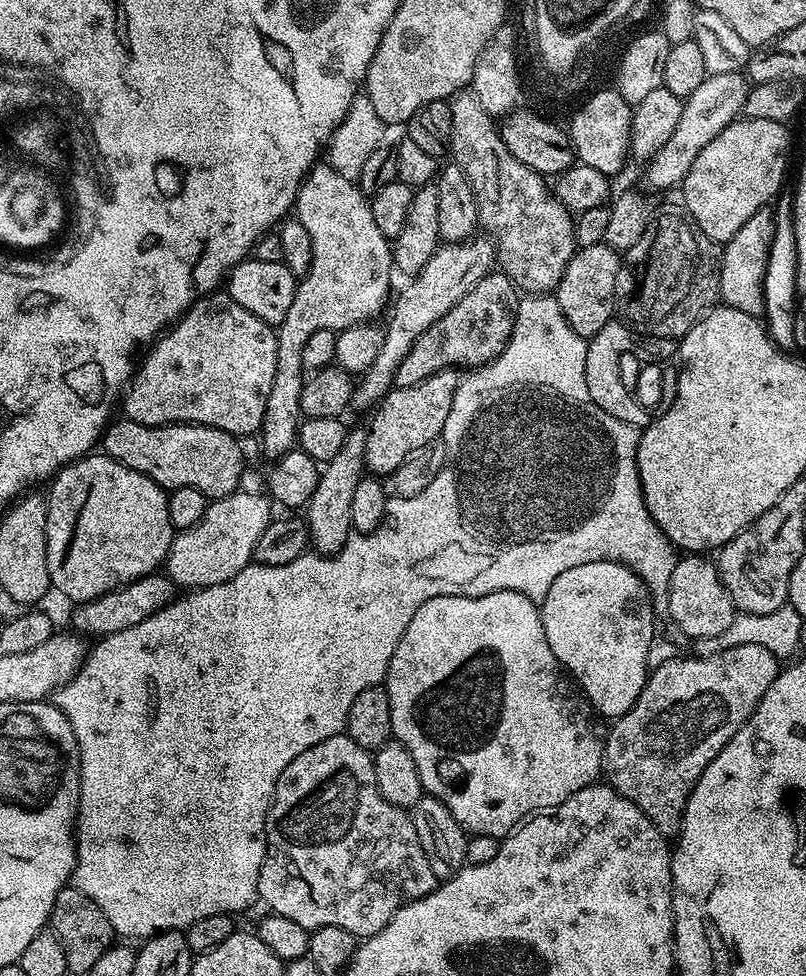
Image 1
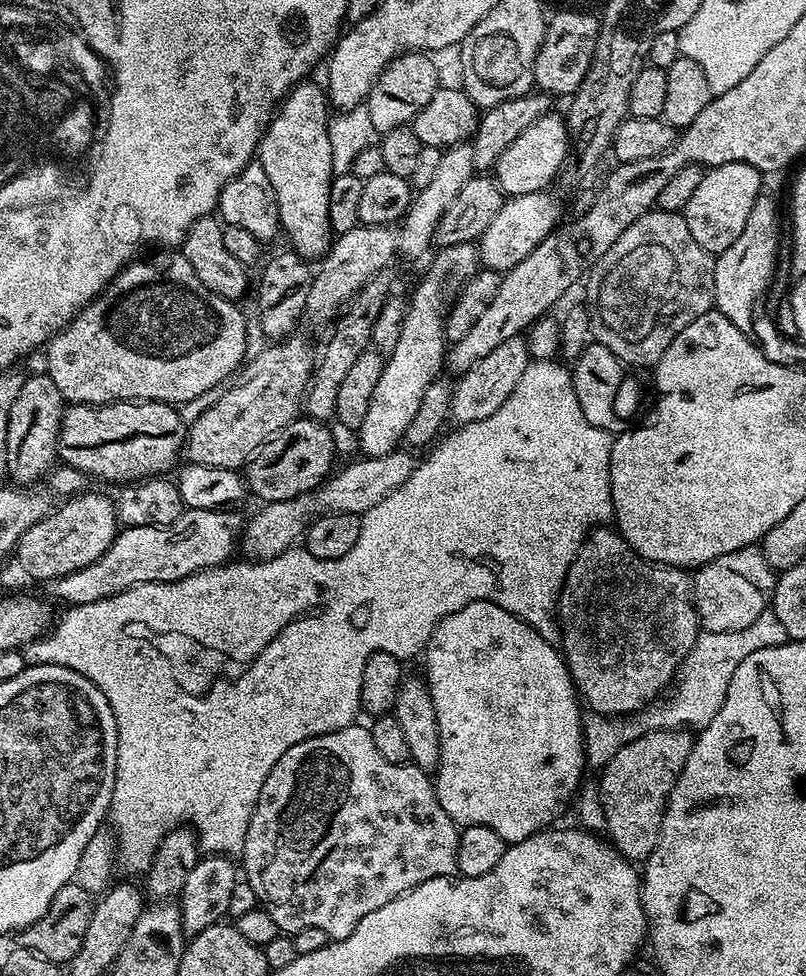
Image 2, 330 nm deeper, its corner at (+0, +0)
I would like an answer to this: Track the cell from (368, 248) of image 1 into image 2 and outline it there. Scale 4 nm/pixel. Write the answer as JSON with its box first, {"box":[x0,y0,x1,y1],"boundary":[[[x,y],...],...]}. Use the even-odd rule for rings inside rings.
{"box":[258,78,334,262],"boundary":[[[312,78],[294,85],[280,101],[273,118],[260,139],[258,162],[276,191],[280,227],[294,251],[312,262],[332,247],[334,233],[330,224],[330,186],[332,151],[328,137],[330,101],[325,89]]]}

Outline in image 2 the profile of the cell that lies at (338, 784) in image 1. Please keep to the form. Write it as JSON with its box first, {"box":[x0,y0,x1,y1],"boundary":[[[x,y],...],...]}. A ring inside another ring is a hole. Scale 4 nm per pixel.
{"box":[242,722,460,941],"boundary":[[[353,722],[342,730],[306,738],[298,742],[298,746],[290,746],[290,750],[286,750],[286,754],[278,758],[274,770],[270,770],[270,775],[262,785],[262,794],[258,794],[258,806],[254,806],[254,814],[250,818],[250,830],[246,830],[246,842],[242,853],[244,859],[242,876],[247,884],[254,886],[259,907],[265,908],[270,918],[278,922],[281,933],[291,934],[298,930],[313,928],[326,930],[329,941],[341,940],[352,933],[354,926],[358,926],[358,922],[362,922],[366,914],[378,910],[378,906],[386,906],[386,902],[394,902],[394,898],[422,886],[422,882],[430,882],[439,876],[455,877],[459,837],[460,828],[452,821],[450,814],[442,810],[442,802],[438,802],[433,777],[411,762],[406,764],[386,762],[378,746],[374,746],[371,731],[365,725],[363,728],[360,722]]]}

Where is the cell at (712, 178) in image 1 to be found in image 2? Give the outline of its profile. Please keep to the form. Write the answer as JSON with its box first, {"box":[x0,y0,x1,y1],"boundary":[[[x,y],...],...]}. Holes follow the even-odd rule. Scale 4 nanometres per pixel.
{"box":[682,162,762,254],"boundary":[[[726,162],[705,171],[702,182],[698,182],[682,213],[686,226],[690,226],[690,235],[702,250],[719,254],[734,246],[734,241],[742,235],[742,229],[750,219],[754,202],[762,194],[760,180],[762,173],[746,162]]]}

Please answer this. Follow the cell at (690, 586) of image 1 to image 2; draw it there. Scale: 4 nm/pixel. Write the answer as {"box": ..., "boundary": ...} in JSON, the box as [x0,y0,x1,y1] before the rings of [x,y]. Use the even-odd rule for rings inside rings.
{"box":[692,546,778,632],"boundary":[[[760,546],[734,550],[730,554],[722,554],[722,558],[714,558],[701,568],[695,569],[692,576],[692,604],[696,608],[696,619],[699,627],[705,632],[733,632],[746,630],[758,614],[769,611],[772,596],[776,593],[778,576],[764,560],[764,549]]]}

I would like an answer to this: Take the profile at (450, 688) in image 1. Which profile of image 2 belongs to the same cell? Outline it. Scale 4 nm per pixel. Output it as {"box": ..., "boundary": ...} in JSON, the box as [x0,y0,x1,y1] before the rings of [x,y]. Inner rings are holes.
{"box":[422,600,586,845],"boundary":[[[489,600],[470,602],[462,610],[454,614],[446,614],[438,626],[434,626],[434,634],[428,640],[428,646],[422,653],[424,660],[423,675],[428,681],[430,698],[434,698],[434,714],[438,714],[438,734],[440,735],[440,766],[434,773],[434,783],[438,802],[442,802],[442,810],[450,814],[457,826],[490,826],[494,834],[504,839],[505,845],[517,844],[530,838],[536,832],[543,832],[549,826],[555,825],[556,820],[564,811],[569,810],[574,797],[585,779],[586,761],[584,758],[584,721],[580,716],[582,701],[576,691],[576,684],[568,672],[568,664],[564,660],[561,649],[557,645],[546,642],[538,630],[534,630],[525,620],[520,620],[514,614],[502,610]]]}

